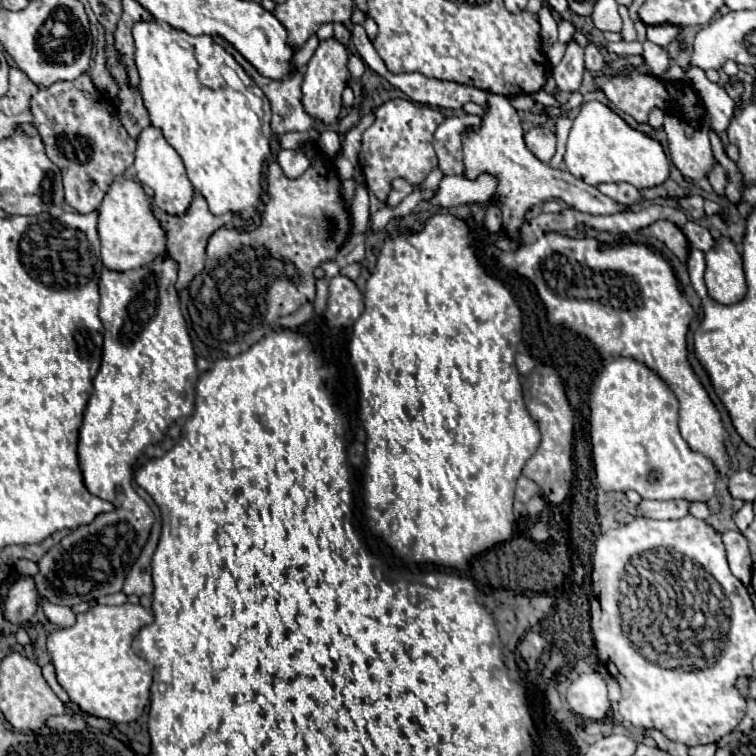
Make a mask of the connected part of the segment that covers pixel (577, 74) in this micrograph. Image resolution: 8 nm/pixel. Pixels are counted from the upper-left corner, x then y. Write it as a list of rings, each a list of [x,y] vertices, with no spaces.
[[[570,43],[566,47],[562,61],[552,69],[552,75],[560,91],[566,91],[566,93],[578,91],[584,75],[584,49],[578,47],[576,43]]]

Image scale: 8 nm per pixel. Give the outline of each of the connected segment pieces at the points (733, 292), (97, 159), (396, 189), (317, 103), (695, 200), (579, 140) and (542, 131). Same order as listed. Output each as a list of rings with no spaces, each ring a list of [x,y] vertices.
[[[718,237],[714,241],[714,247],[710,251],[706,251],[704,255],[706,259],[706,275],[704,275],[704,281],[706,281],[706,289],[708,289],[708,295],[718,301],[718,303],[724,303],[724,305],[732,305],[732,303],[738,303],[744,295],[746,295],[746,277],[744,277],[744,263],[742,263],[742,255],[738,253],[734,241],[730,237]]]
[[[82,73],[74,81],[58,81],[52,87],[38,89],[32,97],[32,113],[46,145],[46,155],[62,173],[64,201],[82,215],[94,211],[110,181],[124,175],[134,163],[136,141],[122,127],[114,101],[94,87],[88,73]]]
[[[396,179],[396,181],[392,183],[392,191],[390,191],[390,195],[388,195],[386,205],[390,205],[390,207],[398,205],[406,195],[410,195],[410,191],[412,191],[412,185],[410,185],[408,181],[404,181],[404,179]]]
[[[328,39],[322,41],[316,49],[316,53],[312,55],[312,59],[306,65],[306,75],[304,75],[304,83],[302,83],[302,105],[306,109],[306,113],[310,113],[310,117],[332,125],[338,121],[340,113],[342,113],[342,91],[344,85],[348,81],[348,49],[338,43],[336,39]]]
[[[700,195],[684,197],[684,199],[680,199],[680,205],[690,211],[692,219],[702,219],[702,217],[706,215],[706,213],[704,213],[704,199],[702,199]]]
[[[590,101],[582,105],[572,123],[566,145],[566,169],[588,185],[626,181],[636,189],[646,189],[668,179],[670,161],[666,159],[664,149],[658,141],[632,129],[608,105]]]
[[[532,127],[524,135],[524,141],[526,141],[526,147],[544,163],[548,163],[556,153],[556,137],[546,127]]]

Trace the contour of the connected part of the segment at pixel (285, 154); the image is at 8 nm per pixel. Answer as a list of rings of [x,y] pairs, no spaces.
[[[280,149],[278,163],[280,163],[282,171],[286,173],[286,177],[296,179],[296,177],[300,177],[310,167],[310,157],[302,149],[298,149],[298,151]]]

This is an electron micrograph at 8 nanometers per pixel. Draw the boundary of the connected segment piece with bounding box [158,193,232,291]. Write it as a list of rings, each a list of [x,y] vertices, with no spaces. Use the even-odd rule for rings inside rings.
[[[200,193],[194,195],[194,201],[192,201],[190,209],[188,209],[184,215],[174,217],[174,215],[166,215],[164,211],[160,213],[158,221],[160,221],[160,225],[162,225],[164,233],[166,233],[166,255],[178,265],[178,281],[176,281],[176,289],[178,289],[178,291],[186,289],[186,287],[190,285],[190,281],[204,269],[206,241],[208,241],[208,237],[210,237],[216,229],[220,229],[220,227],[224,227],[226,223],[230,223],[230,221],[232,221],[230,217],[232,217],[230,213],[228,213],[228,215],[222,215],[222,217],[212,215],[210,209],[208,209],[208,205],[206,205],[206,199],[204,199]]]

